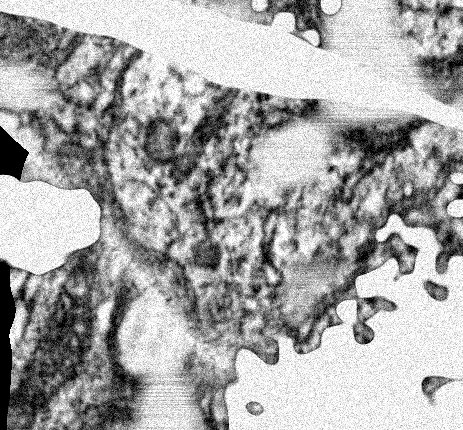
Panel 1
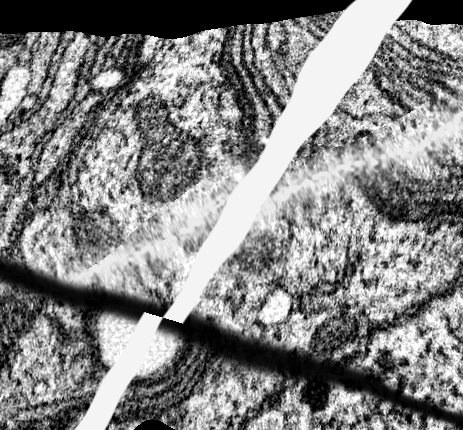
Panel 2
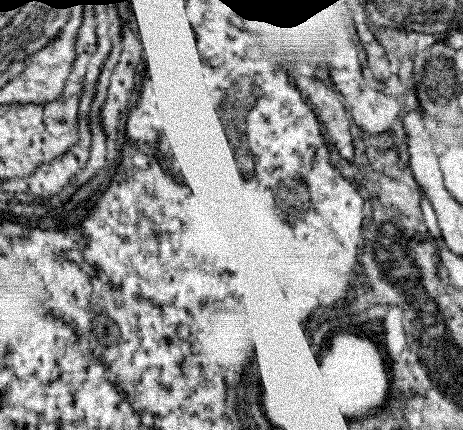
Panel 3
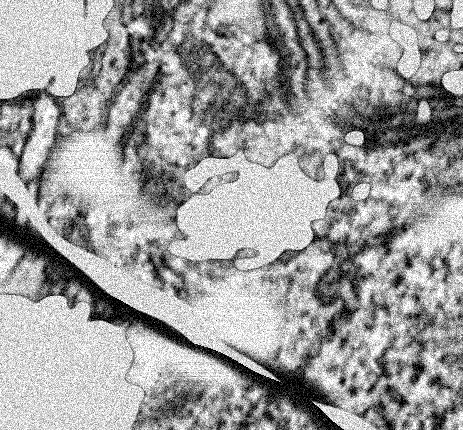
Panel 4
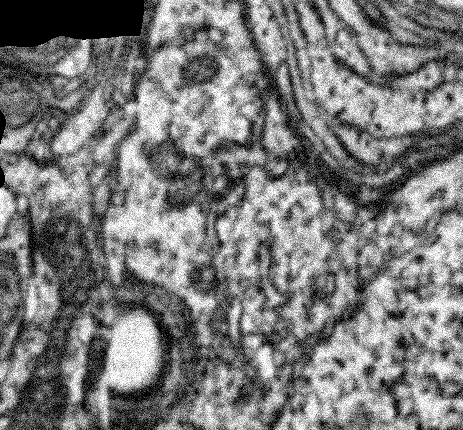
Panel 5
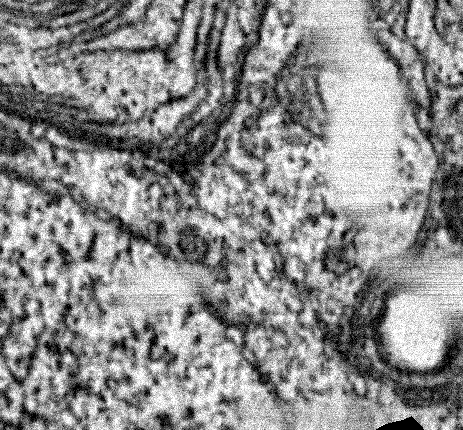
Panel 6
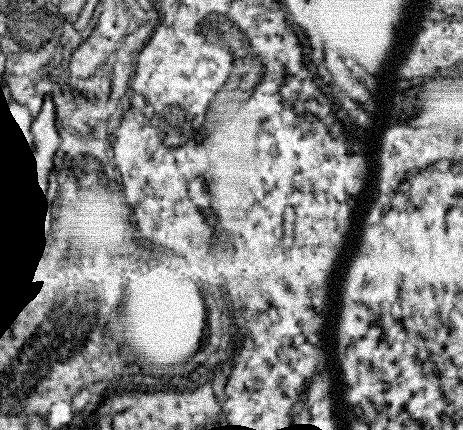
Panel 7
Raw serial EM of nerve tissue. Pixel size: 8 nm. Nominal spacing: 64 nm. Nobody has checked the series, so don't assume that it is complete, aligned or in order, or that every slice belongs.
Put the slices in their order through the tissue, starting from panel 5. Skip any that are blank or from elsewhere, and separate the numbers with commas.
5, 1, 7, 6, 3, 4, 2

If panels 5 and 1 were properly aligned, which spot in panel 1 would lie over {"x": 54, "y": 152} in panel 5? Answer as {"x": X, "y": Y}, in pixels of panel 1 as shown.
{"x": 56, "y": 80}

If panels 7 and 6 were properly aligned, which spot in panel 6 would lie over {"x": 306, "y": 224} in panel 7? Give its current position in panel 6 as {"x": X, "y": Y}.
{"x": 259, "y": 245}

